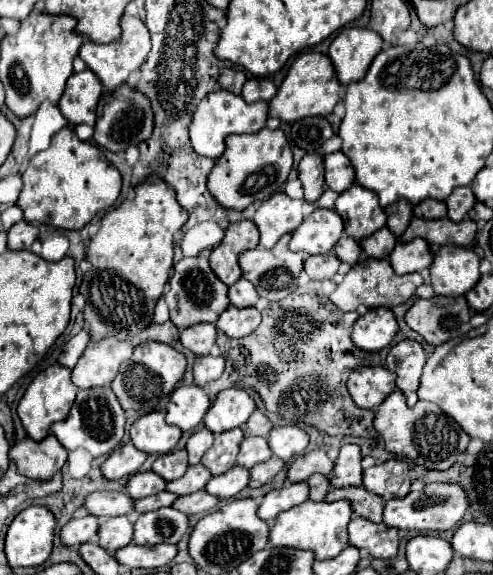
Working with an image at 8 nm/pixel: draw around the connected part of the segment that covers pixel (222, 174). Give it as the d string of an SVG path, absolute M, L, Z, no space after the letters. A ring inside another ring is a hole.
M260 129L250 135L228 135L226 151L216 159L216 165L208 173L208 191L226 209L242 211L254 201L264 201L276 193L292 169L292 151L286 135L276 129Z

